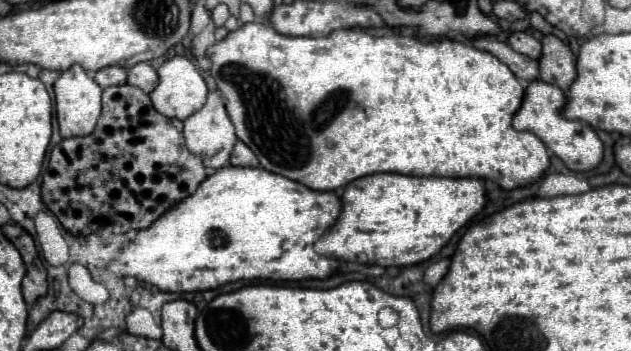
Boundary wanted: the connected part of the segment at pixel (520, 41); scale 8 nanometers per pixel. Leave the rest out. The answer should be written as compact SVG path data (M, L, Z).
M514 32L510 38L508 38L508 44L520 52L520 54L526 54L530 58L540 58L542 56L542 42L536 40L534 36L526 34L526 32Z

